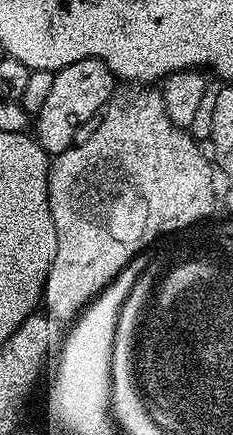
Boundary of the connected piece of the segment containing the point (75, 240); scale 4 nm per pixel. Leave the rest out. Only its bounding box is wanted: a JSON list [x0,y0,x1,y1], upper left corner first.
[42,85,216,325]

